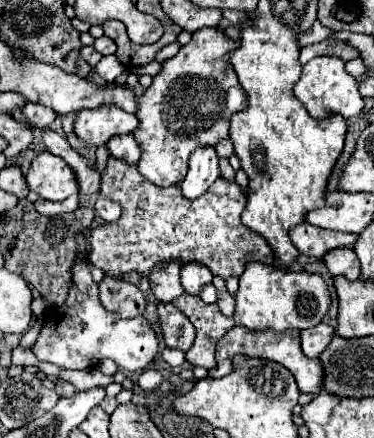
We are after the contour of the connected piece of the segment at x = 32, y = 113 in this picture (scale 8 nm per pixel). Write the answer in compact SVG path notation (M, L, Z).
M26 104L24 108L22 108L22 112L24 112L24 116L32 122L32 124L36 124L38 128L48 128L50 124L52 124L52 120L56 118L56 112L54 110L50 110L50 108L46 108L46 106L42 106L42 104Z

